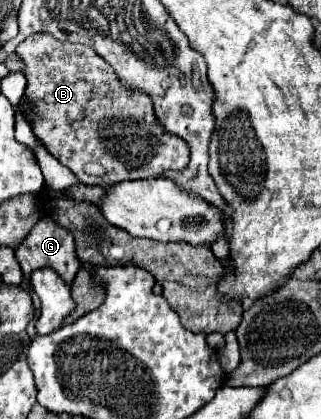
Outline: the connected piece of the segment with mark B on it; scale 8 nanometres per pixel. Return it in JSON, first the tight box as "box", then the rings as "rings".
{"box":[16,33,190,189],"rings":[[[38,33],[38,35],[32,35],[32,37],[28,37],[26,41],[22,41],[22,43],[16,47],[16,53],[18,53],[18,55],[22,57],[22,61],[26,63],[26,69],[24,69],[24,75],[26,75],[26,81],[28,81],[28,85],[26,85],[26,97],[34,103],[34,109],[28,111],[26,117],[28,117],[28,123],[32,125],[34,135],[44,143],[44,147],[48,149],[48,153],[52,153],[64,167],[68,167],[82,183],[86,183],[86,185],[100,185],[100,187],[108,189],[108,187],[118,185],[118,183],[122,183],[122,181],[156,177],[156,175],[160,175],[164,169],[182,169],[182,167],[186,167],[186,163],[188,163],[188,159],[190,159],[190,149],[186,147],[186,143],[182,143],[182,139],[178,139],[176,135],[168,135],[168,133],[162,131],[162,127],[158,125],[158,121],[156,121],[156,117],[154,117],[154,113],[152,113],[150,97],[148,97],[146,93],[142,93],[142,91],[132,91],[132,89],[124,87],[124,85],[118,81],[114,69],[112,69],[102,57],[98,57],[98,53],[96,53],[94,49],[90,49],[90,47],[86,47],[86,45],[80,45],[80,43],[58,41],[58,39],[54,39],[52,35],[48,35],[48,33]]]}

